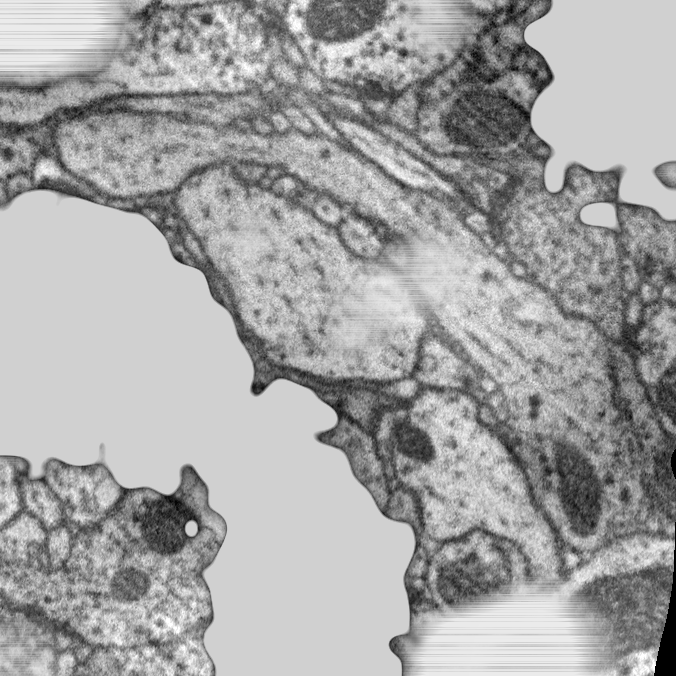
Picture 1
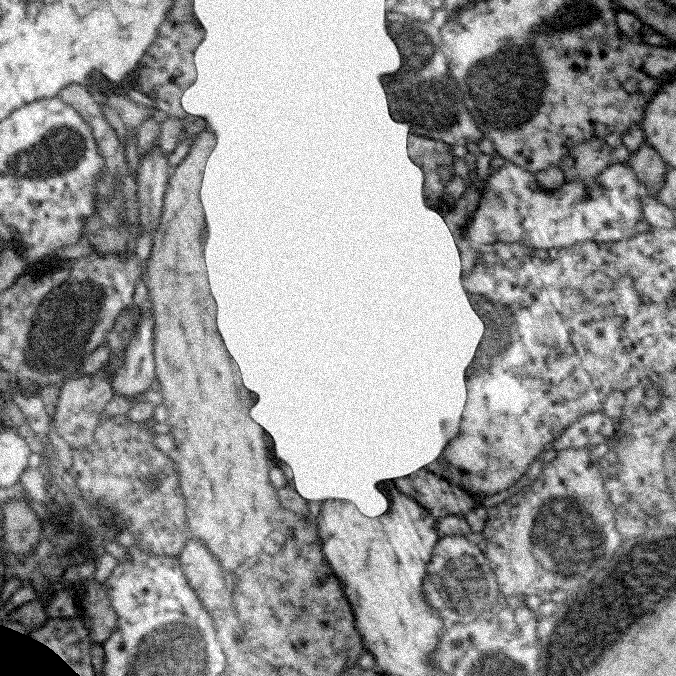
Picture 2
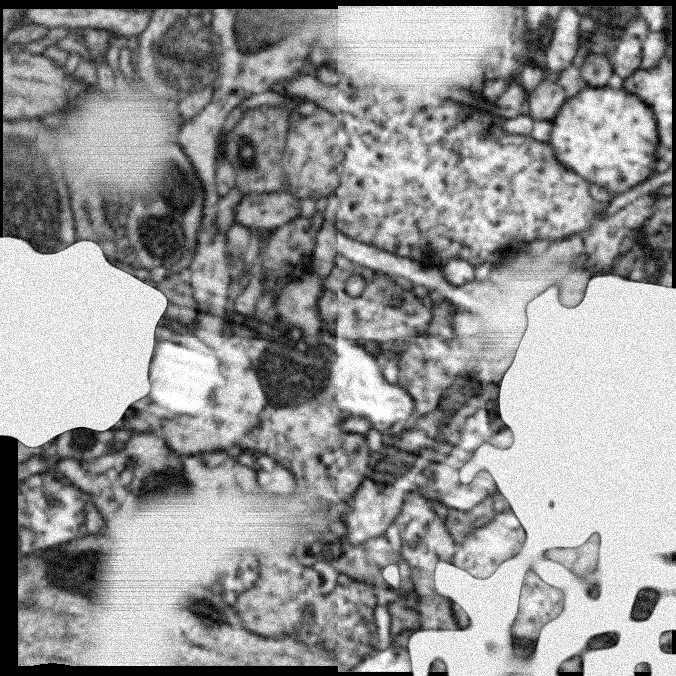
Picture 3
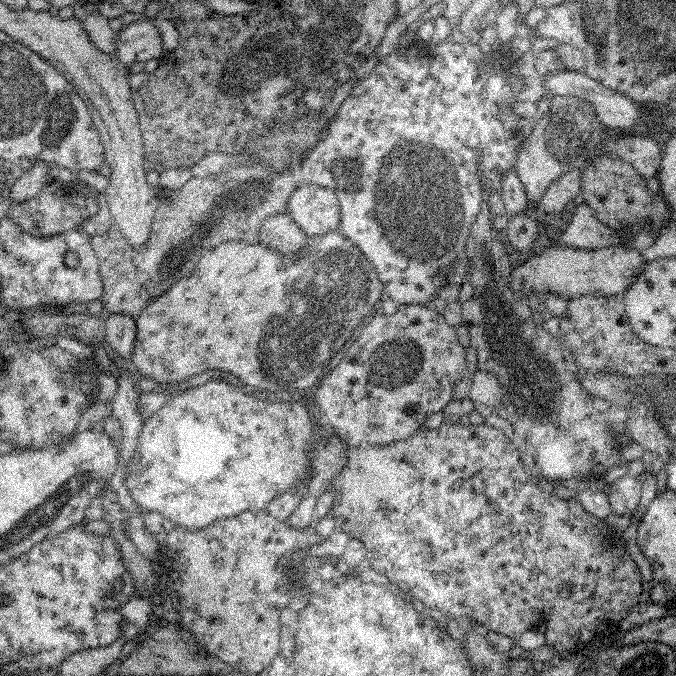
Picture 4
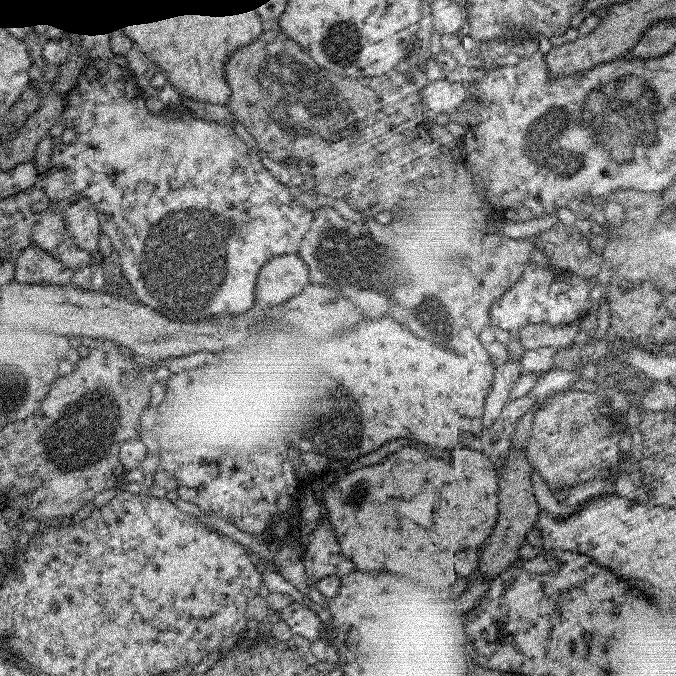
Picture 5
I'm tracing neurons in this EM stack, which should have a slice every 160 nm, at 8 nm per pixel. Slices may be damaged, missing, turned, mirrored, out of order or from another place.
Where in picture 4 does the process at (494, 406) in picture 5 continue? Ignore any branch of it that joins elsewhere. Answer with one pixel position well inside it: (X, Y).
(124, 405)

